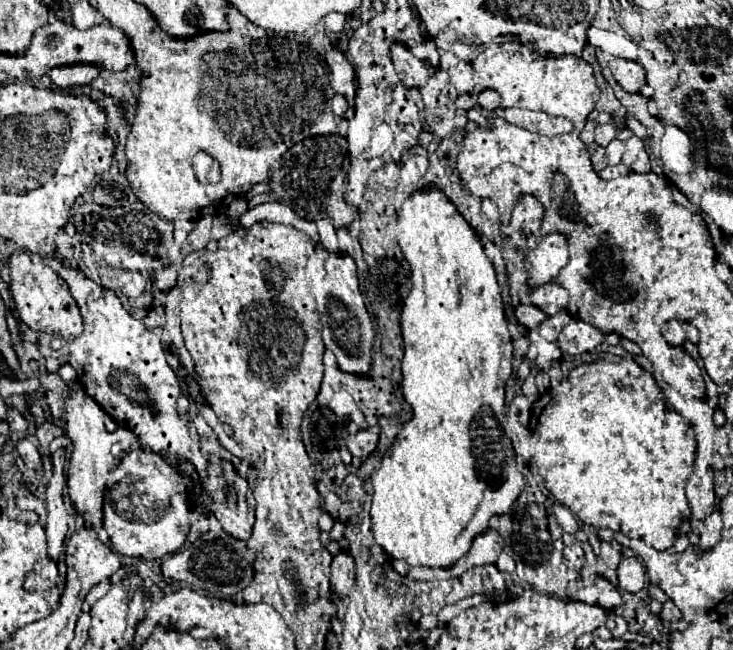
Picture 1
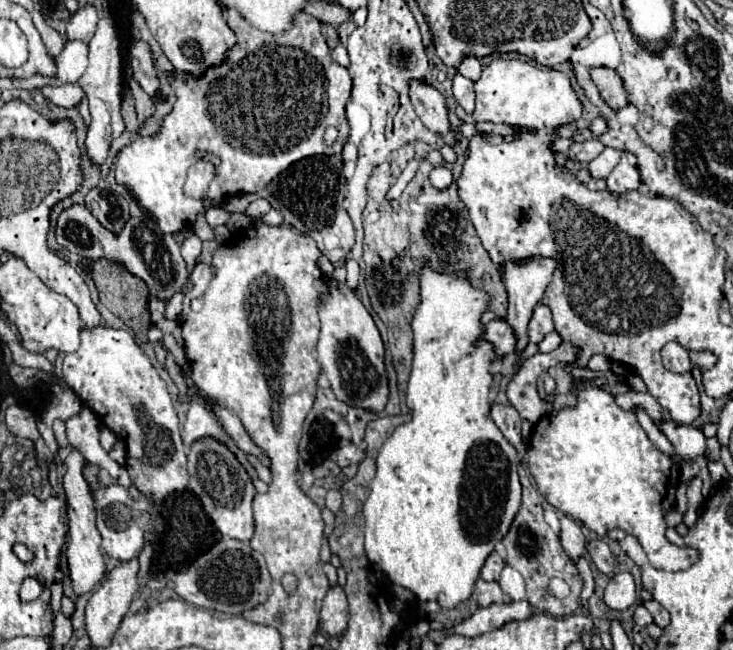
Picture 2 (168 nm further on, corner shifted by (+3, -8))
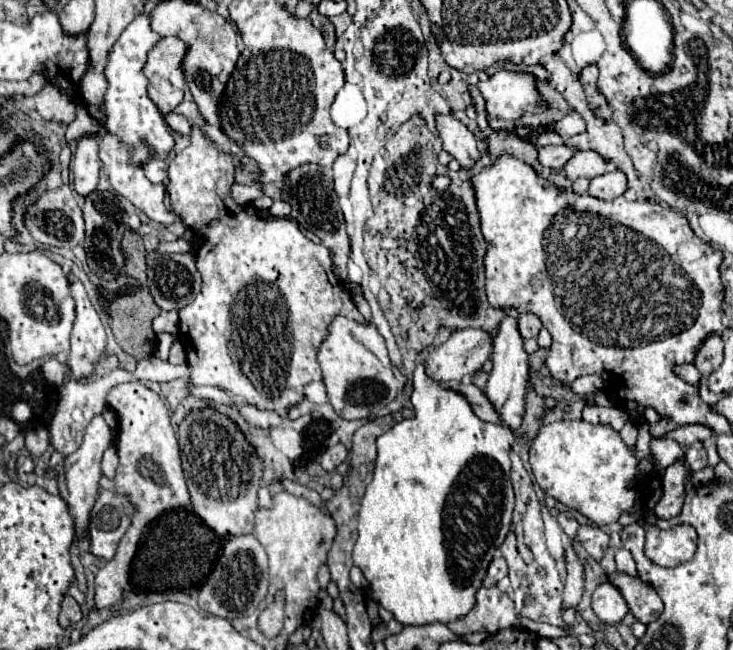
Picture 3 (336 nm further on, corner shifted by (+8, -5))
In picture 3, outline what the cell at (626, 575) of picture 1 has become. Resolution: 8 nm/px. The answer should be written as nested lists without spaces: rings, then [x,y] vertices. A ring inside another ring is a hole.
[[[608,582],[600,584],[594,590],[594,594],[592,594],[592,610],[606,624],[618,624],[628,614],[628,606],[624,604],[624,598]]]

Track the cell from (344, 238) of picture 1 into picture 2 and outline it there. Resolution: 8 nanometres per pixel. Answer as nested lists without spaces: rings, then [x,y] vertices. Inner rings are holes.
[[[347,257],[345,259],[345,267],[347,267],[347,285],[351,289],[357,289],[357,279],[359,279],[359,265],[357,265],[357,261]]]

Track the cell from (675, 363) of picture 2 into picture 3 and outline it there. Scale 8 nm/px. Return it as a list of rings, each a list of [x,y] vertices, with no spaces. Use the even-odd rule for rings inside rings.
[[[682,364],[682,366],[676,366],[676,376],[680,376],[684,382],[694,384],[694,386],[700,382],[700,372],[696,370],[694,364]]]

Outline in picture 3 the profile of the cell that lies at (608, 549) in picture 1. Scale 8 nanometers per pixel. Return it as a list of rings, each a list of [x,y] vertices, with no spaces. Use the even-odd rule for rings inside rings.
[[[580,526],[576,538],[594,560],[600,560],[604,556],[608,548],[608,540],[610,540],[610,536],[598,526]]]

